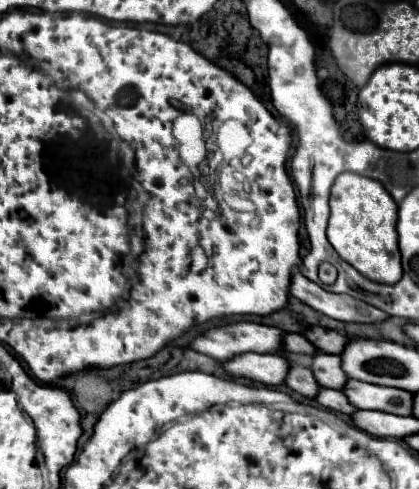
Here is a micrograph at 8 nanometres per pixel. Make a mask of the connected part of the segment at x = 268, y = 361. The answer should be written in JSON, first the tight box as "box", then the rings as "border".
{"box":[222,353,290,385],"border":[[[242,353],[222,363],[222,369],[232,377],[244,377],[250,381],[260,381],[264,385],[284,383],[290,363],[282,355],[256,355]]]}

